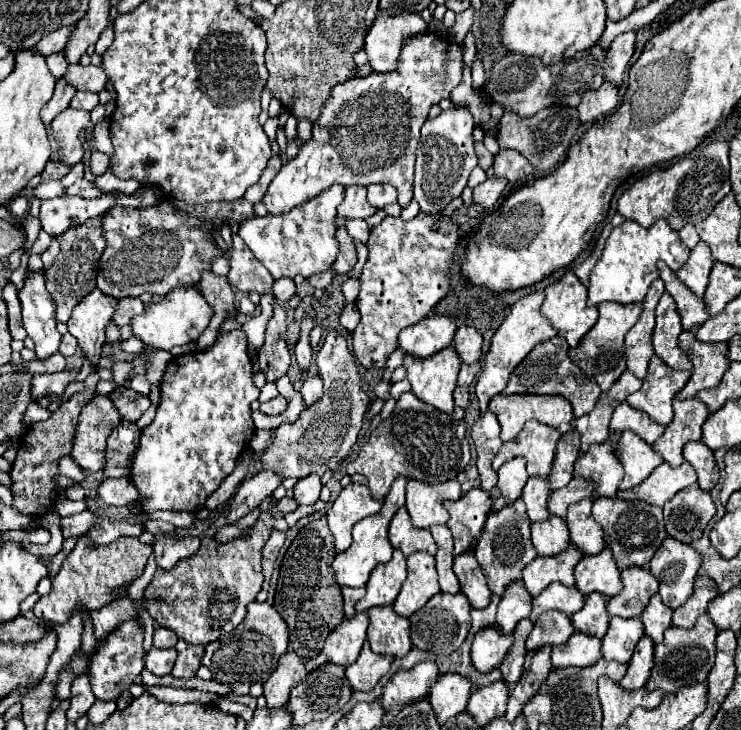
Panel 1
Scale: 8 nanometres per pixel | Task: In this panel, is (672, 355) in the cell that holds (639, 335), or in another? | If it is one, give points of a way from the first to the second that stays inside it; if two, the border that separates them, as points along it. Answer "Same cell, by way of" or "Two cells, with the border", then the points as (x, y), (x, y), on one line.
Two cells, with the border (655, 355), (653, 345), (655, 311), (658, 302), (660, 301), (660, 298), (662, 297), (662, 294), (664, 294), (665, 291)

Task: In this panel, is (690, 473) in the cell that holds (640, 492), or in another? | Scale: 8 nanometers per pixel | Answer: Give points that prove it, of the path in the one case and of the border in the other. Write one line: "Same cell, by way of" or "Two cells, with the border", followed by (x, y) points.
Same cell, by way of (667, 484)

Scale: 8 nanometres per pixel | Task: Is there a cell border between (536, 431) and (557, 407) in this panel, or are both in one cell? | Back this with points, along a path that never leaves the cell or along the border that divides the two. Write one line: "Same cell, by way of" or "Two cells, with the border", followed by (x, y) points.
Two cells, with the border (503, 443), (513, 440), (524, 429), (526, 422), (533, 419), (552, 426), (552, 428), (557, 428), (561, 434)

